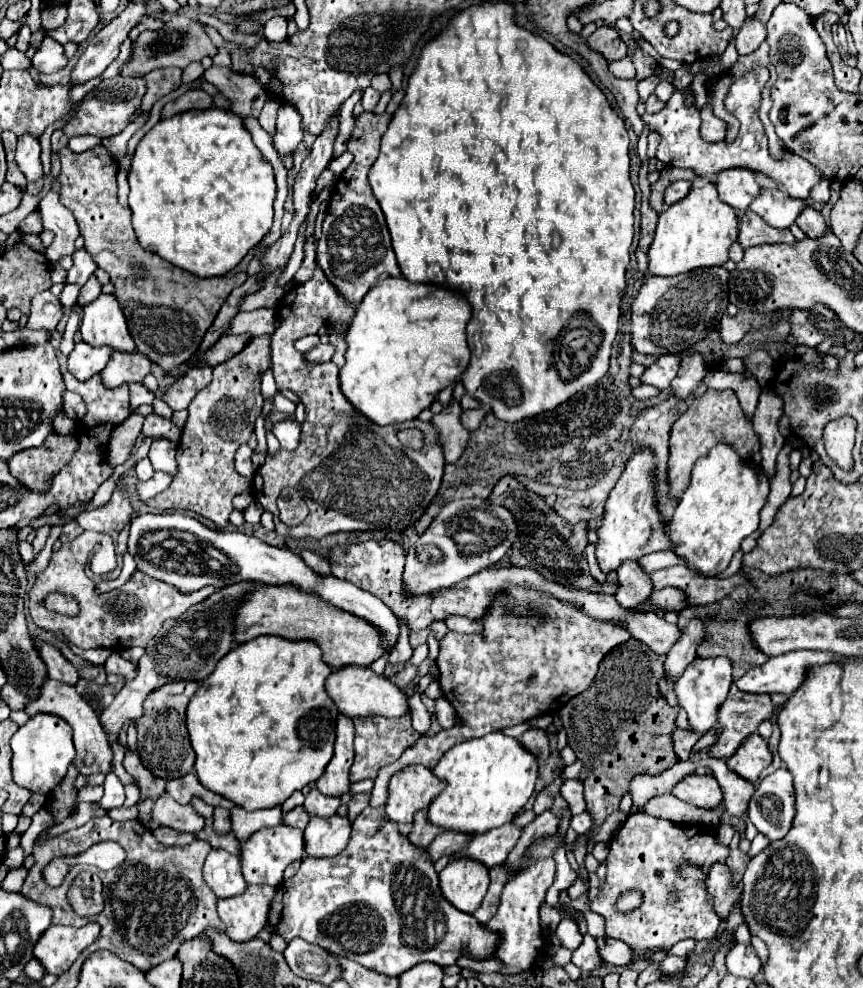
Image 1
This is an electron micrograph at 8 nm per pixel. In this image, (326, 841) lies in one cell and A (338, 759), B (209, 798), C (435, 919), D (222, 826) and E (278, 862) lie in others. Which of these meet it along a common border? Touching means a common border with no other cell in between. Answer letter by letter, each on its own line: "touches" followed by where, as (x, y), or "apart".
A: apart
B: apart
C: touches (333, 855)
D: apart
E: touches (304, 843)

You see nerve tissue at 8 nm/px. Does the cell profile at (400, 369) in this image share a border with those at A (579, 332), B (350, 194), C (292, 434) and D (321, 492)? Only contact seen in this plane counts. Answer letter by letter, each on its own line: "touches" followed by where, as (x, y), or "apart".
A: touches (466, 301)
B: touches (366, 293)
C: apart
D: touches (364, 415)

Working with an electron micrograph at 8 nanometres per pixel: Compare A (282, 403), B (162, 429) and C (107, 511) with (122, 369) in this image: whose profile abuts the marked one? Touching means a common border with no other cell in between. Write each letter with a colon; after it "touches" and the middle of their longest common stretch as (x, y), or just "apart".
A: apart
B: apart
C: apart

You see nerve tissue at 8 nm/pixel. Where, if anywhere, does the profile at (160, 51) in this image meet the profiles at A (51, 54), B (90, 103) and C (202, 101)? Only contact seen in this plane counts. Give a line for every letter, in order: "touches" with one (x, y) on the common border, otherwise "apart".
A: apart
B: touches (130, 76)
C: apart

